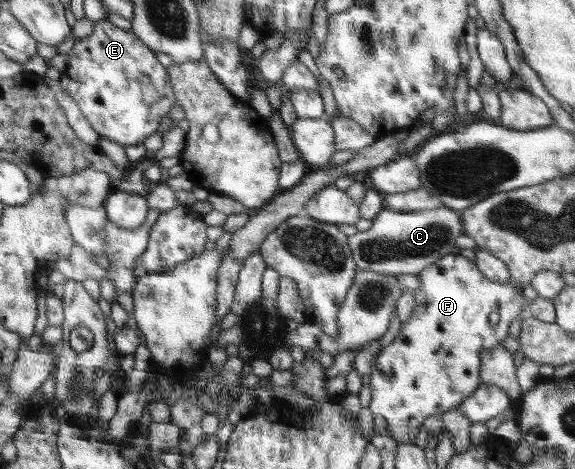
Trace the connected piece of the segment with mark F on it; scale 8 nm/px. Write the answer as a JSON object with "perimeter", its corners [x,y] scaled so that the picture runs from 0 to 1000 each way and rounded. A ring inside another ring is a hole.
{"perimeter":[[[781,539],[762,552],[757,561],[739,571],[736,580],[729,582],[730,610],[718,620],[718,629],[723,642],[722,659],[715,670],[715,676],[708,684],[697,684],[696,708],[683,721],[683,727],[663,744],[654,765],[654,776],[649,778],[643,791],[643,827],[647,834],[647,849],[643,855],[643,874],[649,883],[664,885],[675,902],[675,923],[682,936],[690,945],[718,947],[723,940],[723,928],[727,915],[732,910],[741,889],[748,885],[760,885],[774,881],[783,868],[798,866],[800,859],[814,844],[819,842],[837,819],[833,804],[835,753],[840,746],[854,744],[857,738],[873,731],[883,714],[885,693],[892,680],[901,676],[911,678],[917,672],[915,642],[908,629],[901,623],[899,612],[892,601],[883,606],[873,606],[868,601],[854,599],[847,595],[833,574],[830,574],[826,559],[800,539],[786,542]]]}

